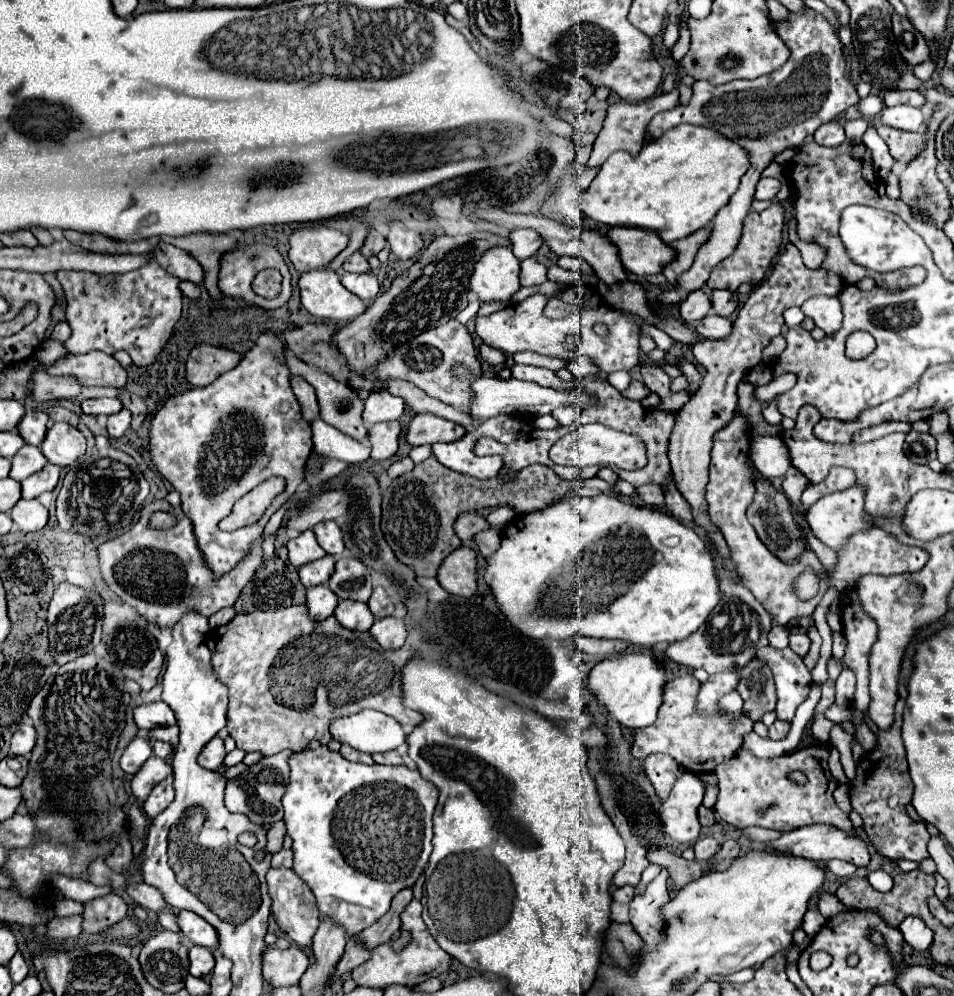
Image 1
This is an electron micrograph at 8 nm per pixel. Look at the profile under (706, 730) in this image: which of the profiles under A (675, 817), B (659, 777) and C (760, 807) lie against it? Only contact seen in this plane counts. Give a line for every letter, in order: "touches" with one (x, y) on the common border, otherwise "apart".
A: touches (691, 771)
B: touches (666, 754)
C: touches (726, 759)

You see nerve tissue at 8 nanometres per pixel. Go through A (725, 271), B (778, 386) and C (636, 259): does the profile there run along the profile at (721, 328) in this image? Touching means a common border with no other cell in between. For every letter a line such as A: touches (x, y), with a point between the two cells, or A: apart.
A: apart
B: apart
C: apart

